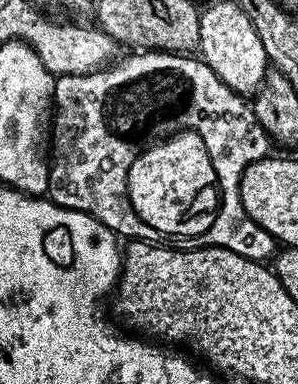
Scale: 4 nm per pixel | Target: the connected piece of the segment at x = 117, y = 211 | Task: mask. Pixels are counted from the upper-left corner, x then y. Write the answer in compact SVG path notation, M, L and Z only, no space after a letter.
M136 51L132 57L126 57L122 62L111 64L109 67L103 67L96 70L95 73L81 73L80 75L68 75L67 77L58 77L54 83L54 108L52 110L52 152L50 158L50 188L48 190L49 200L54 201L60 207L71 209L72 211L80 211L95 217L100 223L104 223L104 227L108 227L115 235L121 235L126 239L137 239L139 241L148 241L156 245L162 245L162 239L156 238L156 233L140 219L134 217L134 213L130 213L130 175L134 165L146 157L148 153L152 153L154 149L160 149L168 143L172 143L174 139L182 137L182 135L194 135L200 139L204 153L208 155L210 167L212 167L212 179L218 185L216 190L216 227L212 227L210 231L206 231L200 241L192 241L192 243L180 243L180 249L203 249L204 247L224 247L228 251L236 251L236 255L244 255L253 261L269 262L276 253L276 240L273 235L269 234L264 228L258 226L248 214L245 213L244 205L240 199L240 181L244 175L245 168L253 161L264 159L271 156L272 142L270 136L264 131L264 127L260 127L260 123L256 119L253 108L248 104L247 98L241 93L232 91L232 87L228 87L216 75L216 71L212 71L212 67L208 67L206 62L194 55L179 55L176 53L163 53L161 51Z

